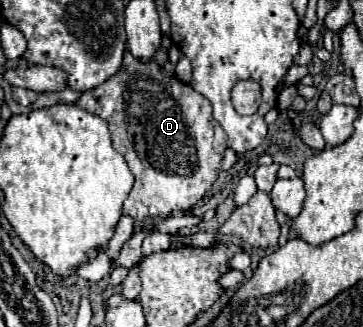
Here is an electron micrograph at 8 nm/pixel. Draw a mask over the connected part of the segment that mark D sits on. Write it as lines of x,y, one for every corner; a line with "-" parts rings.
127,51
123,59
123,67
113,77
109,77
103,85
85,91
75,101
75,105
107,121
111,131
111,141
115,149
125,157
135,177
135,185
123,205
125,215
131,215
137,221
143,221
145,217
169,215
173,211
189,211
205,197
205,193
215,183
221,171
223,151
227,147
225,131
213,119
211,103
187,83
181,83
175,77
171,77
157,63
137,61

